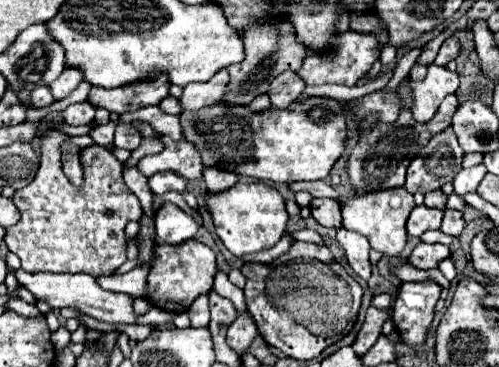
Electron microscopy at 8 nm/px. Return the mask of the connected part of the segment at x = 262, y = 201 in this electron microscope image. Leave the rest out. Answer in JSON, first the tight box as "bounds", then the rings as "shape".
{"bounds":[206,182,288,258],"shape":[[[238,182],[220,196],[208,196],[206,206],[222,244],[238,258],[272,248],[286,232],[288,212],[284,198],[276,188],[264,182]]]}

